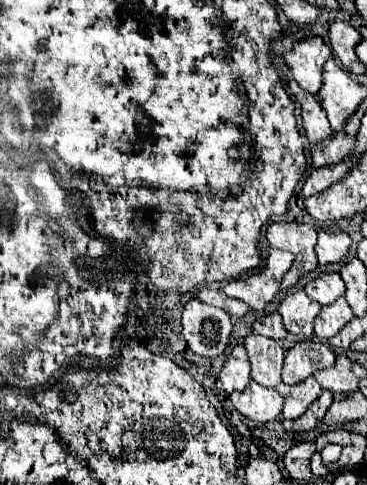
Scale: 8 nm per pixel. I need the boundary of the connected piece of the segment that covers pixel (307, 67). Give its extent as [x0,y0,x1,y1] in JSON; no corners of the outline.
[283,37,331,99]

